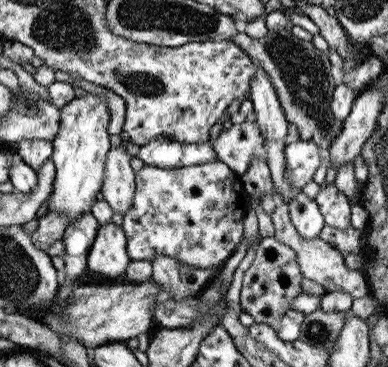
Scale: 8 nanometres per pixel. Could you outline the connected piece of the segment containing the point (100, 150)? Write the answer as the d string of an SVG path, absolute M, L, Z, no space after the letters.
M86 93L73 99L60 109L61 120L59 132L53 139L54 152L51 160L55 163L56 174L53 192L47 200L47 213L61 211L69 217L69 224L92 211L97 201L97 192L102 191L106 176L106 157L110 153L109 141L109 108L105 105L105 97Z

